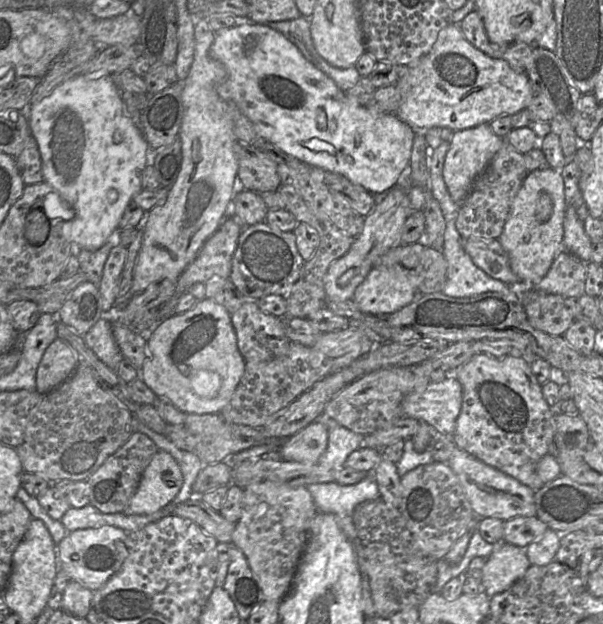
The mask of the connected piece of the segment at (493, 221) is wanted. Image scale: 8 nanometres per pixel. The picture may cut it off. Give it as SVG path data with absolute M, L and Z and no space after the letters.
M503 140L500 150L496 153L483 172L475 179L471 191L459 205L455 227L461 238L463 238L463 240L498 239L508 218L512 202L526 176L534 170L545 169L548 167L548 162L541 149L534 148L529 152L520 153Z

